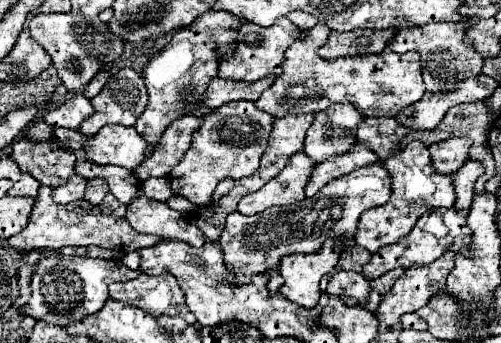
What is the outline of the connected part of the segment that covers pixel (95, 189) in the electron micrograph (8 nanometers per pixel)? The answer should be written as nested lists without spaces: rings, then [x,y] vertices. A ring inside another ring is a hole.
[[[92,178],[92,180],[88,180],[88,184],[86,184],[86,196],[84,196],[84,198],[86,198],[90,204],[100,204],[106,194],[108,194],[108,188],[106,188],[106,182],[104,182],[102,178]]]

